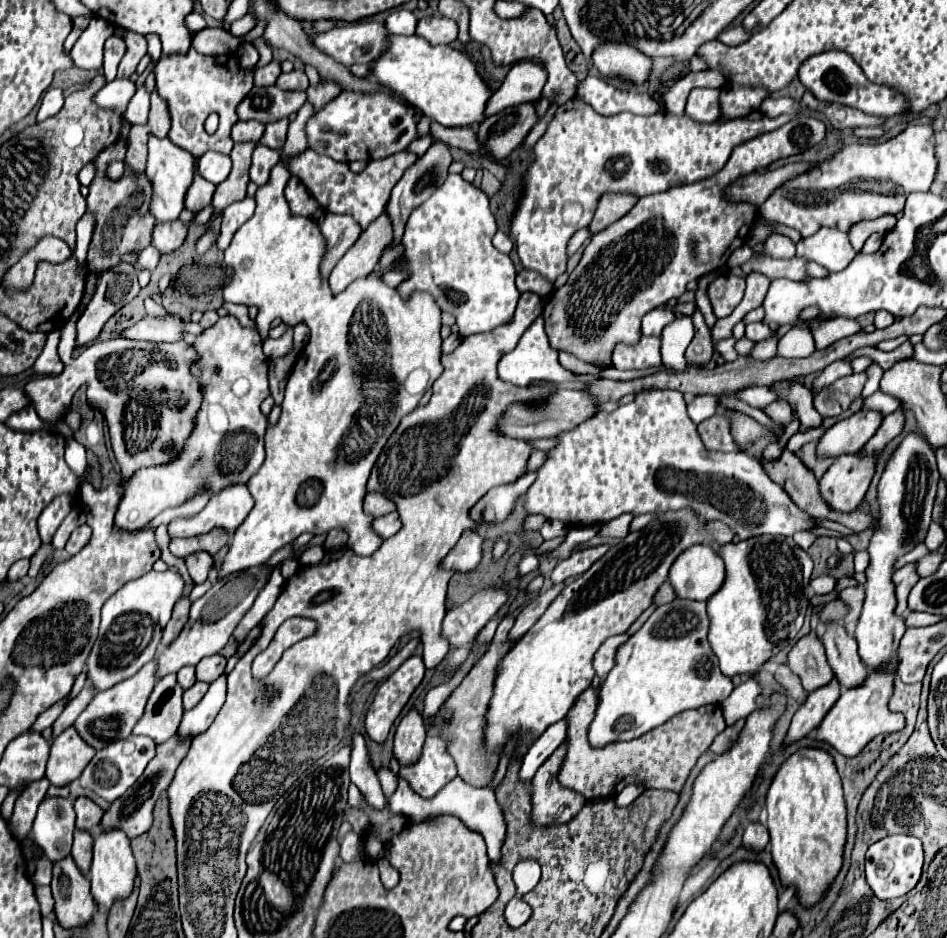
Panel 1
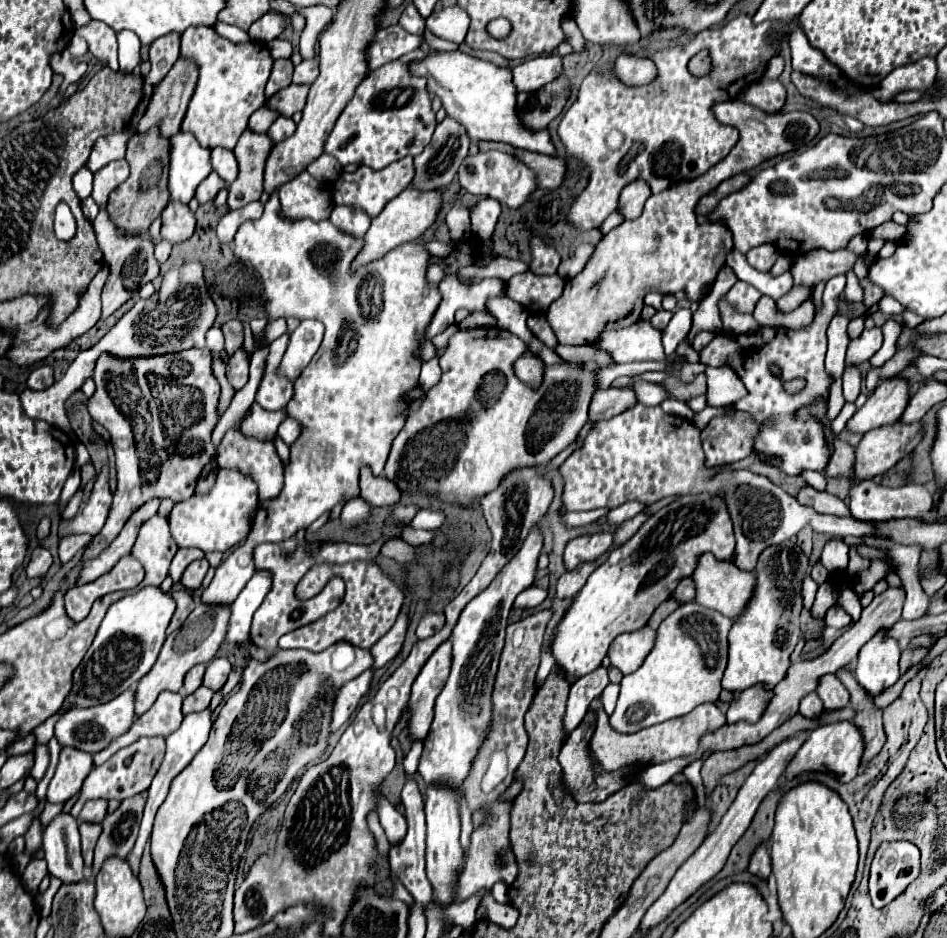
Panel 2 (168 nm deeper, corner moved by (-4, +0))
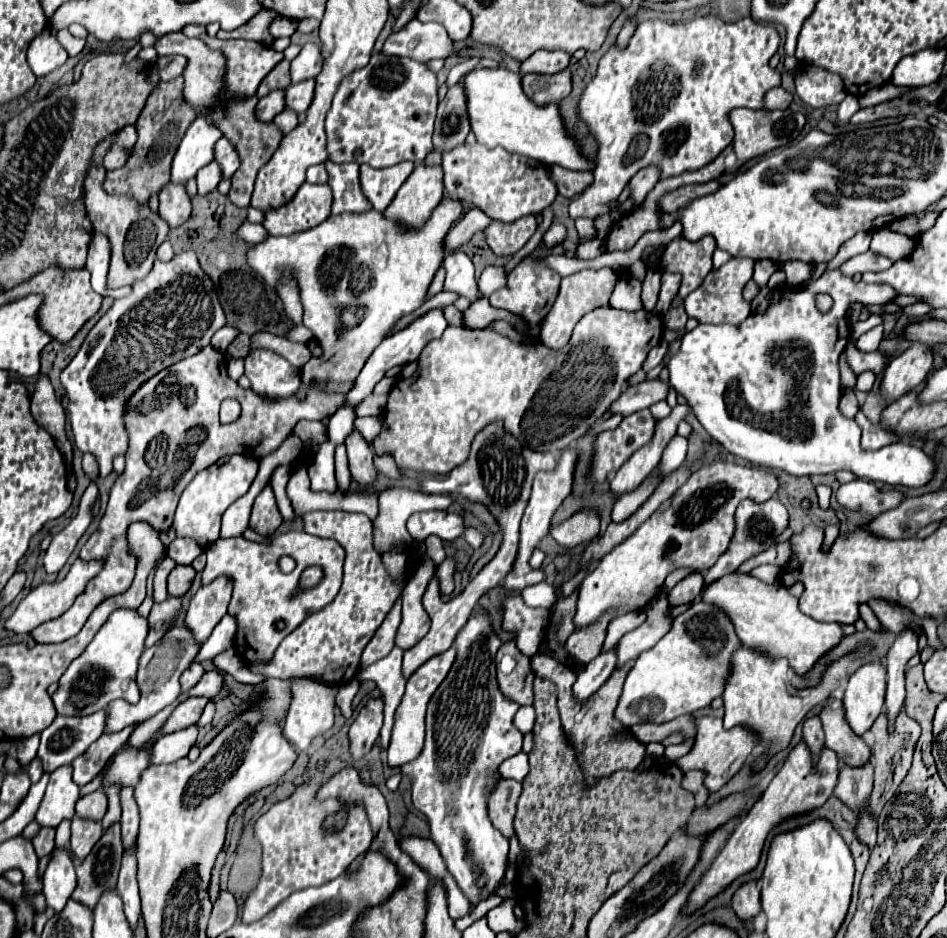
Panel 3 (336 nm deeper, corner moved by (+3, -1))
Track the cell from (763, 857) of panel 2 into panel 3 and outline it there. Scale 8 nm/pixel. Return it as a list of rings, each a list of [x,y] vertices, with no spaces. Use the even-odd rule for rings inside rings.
[[[752,879],[744,883],[732,897],[732,907],[738,913],[740,919],[750,921],[758,915],[760,911],[760,889],[758,889],[758,879]]]

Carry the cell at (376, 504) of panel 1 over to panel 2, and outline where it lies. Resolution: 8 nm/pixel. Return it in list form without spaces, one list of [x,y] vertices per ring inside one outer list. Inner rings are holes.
[[[363,466],[359,474],[359,488],[361,496],[371,504],[371,506],[393,506],[399,502],[399,488],[383,478],[383,476],[373,476],[371,468]]]

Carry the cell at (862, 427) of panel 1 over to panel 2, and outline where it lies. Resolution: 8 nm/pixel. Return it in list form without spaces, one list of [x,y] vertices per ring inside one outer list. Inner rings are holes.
[[[893,376],[881,382],[867,398],[865,406],[855,412],[847,428],[855,432],[869,432],[873,428],[897,422],[911,400],[909,384],[901,376]]]

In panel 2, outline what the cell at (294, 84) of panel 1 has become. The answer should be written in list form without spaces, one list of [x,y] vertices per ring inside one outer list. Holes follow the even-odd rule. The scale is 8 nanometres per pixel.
[[[313,56],[309,60],[303,60],[299,66],[295,66],[293,84],[313,84],[317,74],[319,74],[319,58]]]

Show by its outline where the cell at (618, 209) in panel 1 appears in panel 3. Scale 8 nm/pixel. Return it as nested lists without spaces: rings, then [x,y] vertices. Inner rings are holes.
[[[646,167],[646,169],[642,169],[640,173],[636,173],[630,179],[630,183],[628,183],[628,187],[630,187],[630,199],[634,203],[642,203],[644,197],[654,189],[654,185],[658,183],[658,173],[660,171],[656,167]]]

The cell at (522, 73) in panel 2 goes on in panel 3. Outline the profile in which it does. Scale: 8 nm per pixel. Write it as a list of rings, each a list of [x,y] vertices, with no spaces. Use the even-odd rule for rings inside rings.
[[[536,51],[520,65],[520,75],[526,73],[558,73],[568,67],[570,55],[564,51]]]

